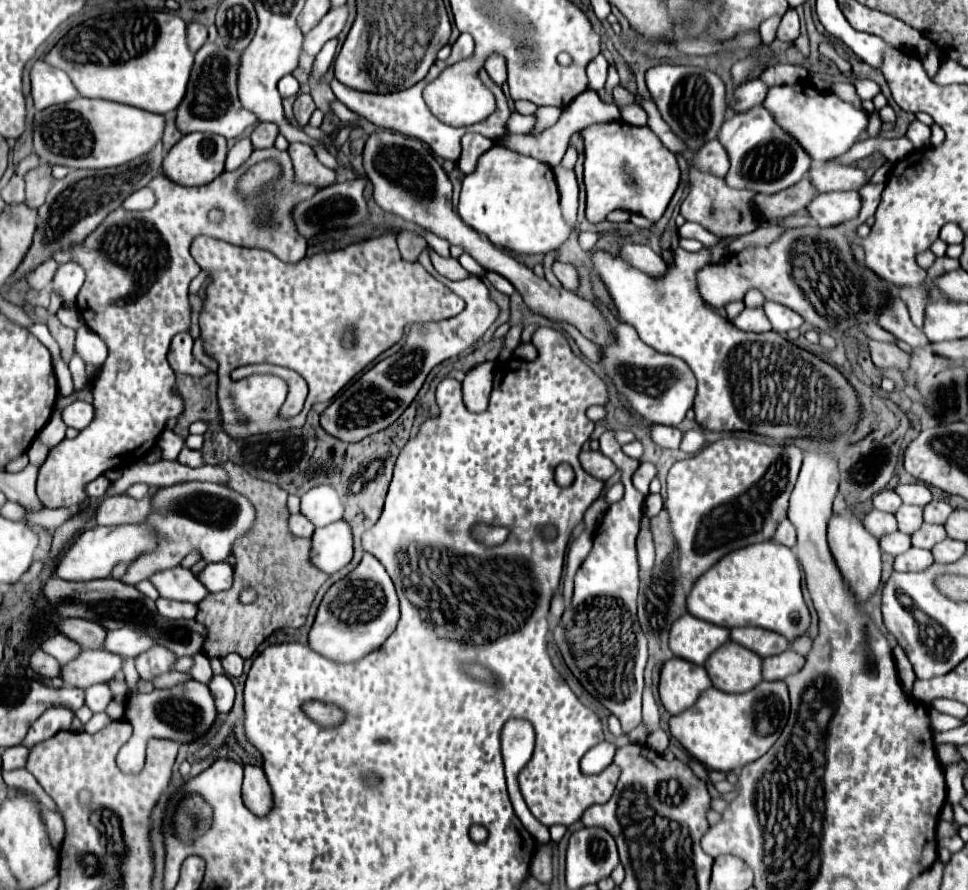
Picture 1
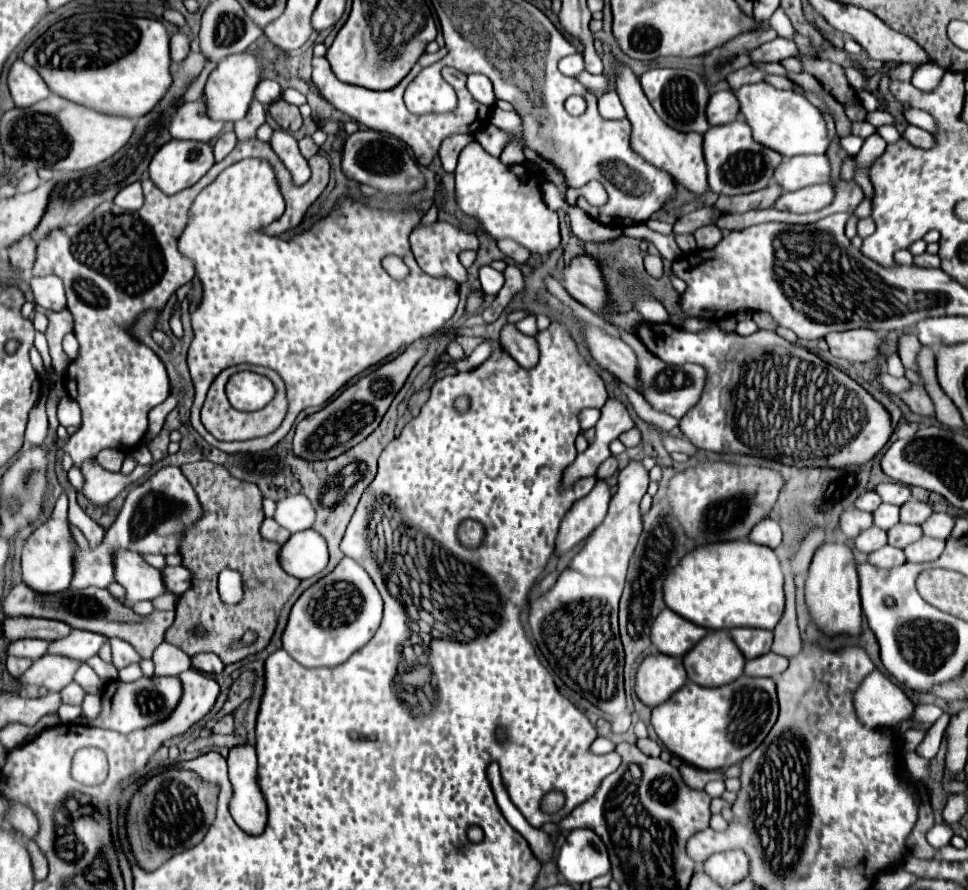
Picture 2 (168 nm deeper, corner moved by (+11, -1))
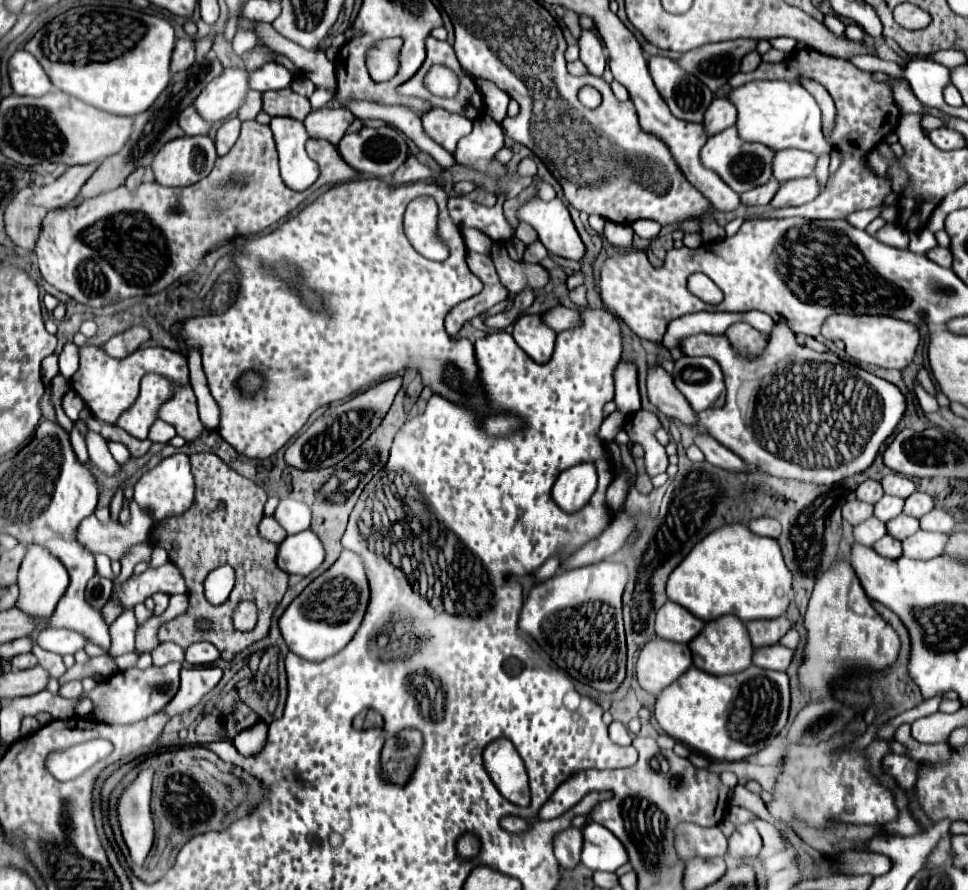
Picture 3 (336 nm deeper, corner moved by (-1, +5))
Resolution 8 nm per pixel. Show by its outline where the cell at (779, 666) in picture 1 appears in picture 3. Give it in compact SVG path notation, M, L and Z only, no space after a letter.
M774 644L774 646L756 648L752 662L766 670L782 670L784 672L790 666L792 658L794 658L794 650L790 650L782 644Z

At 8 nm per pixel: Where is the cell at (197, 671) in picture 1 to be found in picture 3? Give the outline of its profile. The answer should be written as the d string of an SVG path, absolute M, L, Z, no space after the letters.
M162 642L156 650L152 650L154 666L164 666L168 662L184 662L184 650L174 642Z

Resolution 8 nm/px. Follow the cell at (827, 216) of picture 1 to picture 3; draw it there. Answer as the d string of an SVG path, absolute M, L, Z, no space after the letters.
M816 176L812 178L802 178L802 180L792 180L784 182L776 196L772 198L770 206L772 208L784 208L784 206L800 206L812 202L820 194L820 182Z

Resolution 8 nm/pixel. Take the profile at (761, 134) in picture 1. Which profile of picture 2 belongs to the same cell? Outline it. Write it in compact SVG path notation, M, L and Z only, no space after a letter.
M744 120L712 126L704 134L702 152L708 166L708 184L712 192L726 196L738 196L766 188L774 176L776 166L782 162L782 156L778 152L772 152L770 148L752 140L750 126Z

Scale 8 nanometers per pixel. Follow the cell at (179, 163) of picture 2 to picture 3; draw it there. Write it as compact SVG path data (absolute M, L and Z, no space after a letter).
M182 136L160 148L152 170L160 184L190 186L212 172L216 158L216 146L210 136Z

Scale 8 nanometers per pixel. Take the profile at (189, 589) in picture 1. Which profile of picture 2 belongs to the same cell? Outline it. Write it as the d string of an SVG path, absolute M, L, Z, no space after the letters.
M122 550L116 552L114 560L116 582L124 586L126 598L124 604L133 607L140 600L152 600L156 596L166 594L160 570L148 566L140 554Z

